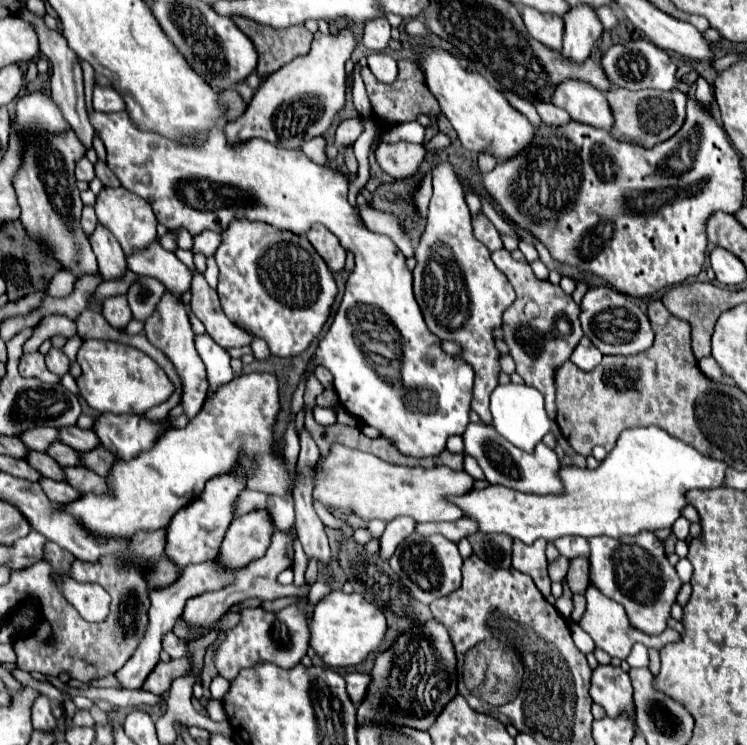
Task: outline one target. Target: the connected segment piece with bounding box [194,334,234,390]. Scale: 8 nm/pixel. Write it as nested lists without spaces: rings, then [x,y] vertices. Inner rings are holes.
[[[208,334],[196,336],[196,350],[208,370],[208,382],[210,390],[216,390],[218,386],[230,382],[234,378],[234,372],[230,368],[230,354],[220,348]]]

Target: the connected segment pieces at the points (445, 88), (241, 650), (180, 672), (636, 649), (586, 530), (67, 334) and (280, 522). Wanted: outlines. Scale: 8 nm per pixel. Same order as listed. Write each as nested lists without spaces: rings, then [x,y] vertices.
[[[416,48],[416,50],[422,56],[420,64],[426,76],[426,86],[440,102],[440,110],[454,126],[458,140],[466,150],[488,152],[496,156],[498,162],[504,162],[520,154],[532,142],[536,128],[528,122],[526,116],[522,116],[516,108],[510,106],[502,90],[494,88],[480,74],[466,72],[450,52],[444,52],[440,48],[430,50]]]
[[[286,606],[280,612],[266,612],[262,608],[242,608],[242,620],[228,630],[226,640],[216,650],[216,668],[220,676],[232,680],[242,668],[250,668],[260,660],[278,664],[280,668],[294,668],[308,650],[310,630],[302,606]]]
[[[188,652],[188,656],[178,658],[178,660],[158,662],[156,668],[152,670],[152,674],[146,678],[144,690],[152,692],[152,694],[166,694],[174,678],[188,676],[192,672],[194,672],[194,656],[192,656],[192,652]]]
[[[634,644],[630,656],[626,658],[626,662],[632,668],[646,668],[648,666],[648,648],[644,644]]]
[[[646,426],[646,428],[628,428],[620,434],[614,450],[600,462],[598,468],[578,468],[578,466],[564,466],[562,476],[566,484],[564,494],[524,494],[514,488],[502,486],[502,484],[490,484],[482,490],[470,490],[464,496],[448,496],[452,504],[456,504],[464,516],[476,520],[478,532],[484,534],[508,534],[512,538],[522,540],[524,544],[532,544],[538,538],[544,538],[548,542],[560,538],[560,536],[610,536],[610,538],[622,538],[622,536],[634,536],[642,530],[658,530],[658,528],[670,528],[674,520],[680,518],[680,508],[686,506],[684,494],[692,488],[718,488],[724,482],[724,470],[726,464],[720,460],[710,460],[696,452],[692,446],[684,444],[678,438],[672,438],[658,426]]]
[[[51,315],[40,320],[40,324],[34,328],[32,338],[24,344],[24,352],[32,352],[38,350],[40,344],[46,338],[52,338],[57,335],[62,335],[66,339],[70,339],[77,333],[77,326],[74,327],[74,321],[66,316]]]
[[[270,496],[270,500],[274,500],[274,508],[270,510],[274,526],[278,530],[292,528],[294,526],[294,502],[292,496]]]

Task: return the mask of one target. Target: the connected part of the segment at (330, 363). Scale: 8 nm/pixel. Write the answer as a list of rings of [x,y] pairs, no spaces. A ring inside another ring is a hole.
[[[126,110],[108,114],[94,112],[90,122],[106,146],[108,166],[118,176],[120,184],[148,200],[148,204],[154,202],[154,214],[168,230],[184,226],[192,236],[204,230],[220,232],[232,218],[260,220],[294,234],[306,234],[316,222],[328,226],[338,236],[342,246],[354,252],[356,260],[356,266],[346,280],[344,296],[334,322],[316,348],[316,364],[326,366],[334,374],[334,390],[340,404],[354,414],[356,420],[380,430],[398,452],[414,458],[438,456],[446,448],[448,436],[464,432],[466,424],[470,422],[468,414],[474,370],[466,360],[446,354],[440,346],[440,338],[428,332],[422,310],[412,292],[412,272],[404,264],[404,254],[388,236],[364,228],[348,204],[348,182],[340,174],[336,174],[330,166],[314,164],[302,150],[276,148],[266,140],[252,138],[230,144],[222,128],[212,128],[204,144],[182,144],[164,138],[158,132],[138,130],[128,118]],[[392,376],[400,382],[388,382]]]

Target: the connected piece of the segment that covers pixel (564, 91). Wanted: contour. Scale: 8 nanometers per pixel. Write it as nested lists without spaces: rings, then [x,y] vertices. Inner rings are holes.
[[[568,80],[556,88],[552,104],[564,108],[576,122],[612,130],[614,116],[604,92],[592,88],[590,84],[580,84],[578,80]]]

